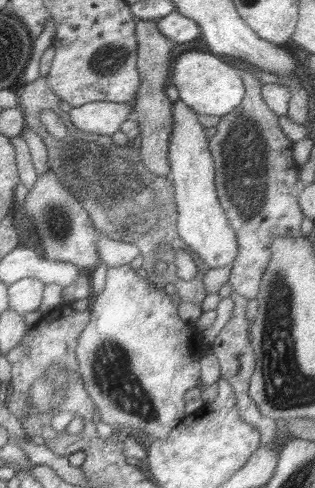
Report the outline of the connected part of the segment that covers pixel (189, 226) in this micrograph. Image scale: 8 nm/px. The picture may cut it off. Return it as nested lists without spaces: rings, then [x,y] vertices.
[[[176,101],[172,105],[172,129],[170,129],[170,143],[168,143],[168,165],[170,165],[168,179],[174,185],[174,193],[176,193],[174,201],[176,201],[176,207],[178,207],[176,229],[178,229],[180,239],[192,251],[196,251],[210,269],[214,269],[214,267],[232,265],[232,261],[238,253],[238,245],[236,245],[236,235],[234,235],[232,227],[228,225],[226,213],[224,213],[224,209],[220,207],[220,201],[218,201],[218,193],[216,193],[216,185],[214,185],[214,159],[212,159],[212,153],[208,149],[210,141],[206,141],[204,133],[206,133],[206,129],[196,121],[194,111],[188,105],[184,105],[182,101]]]

